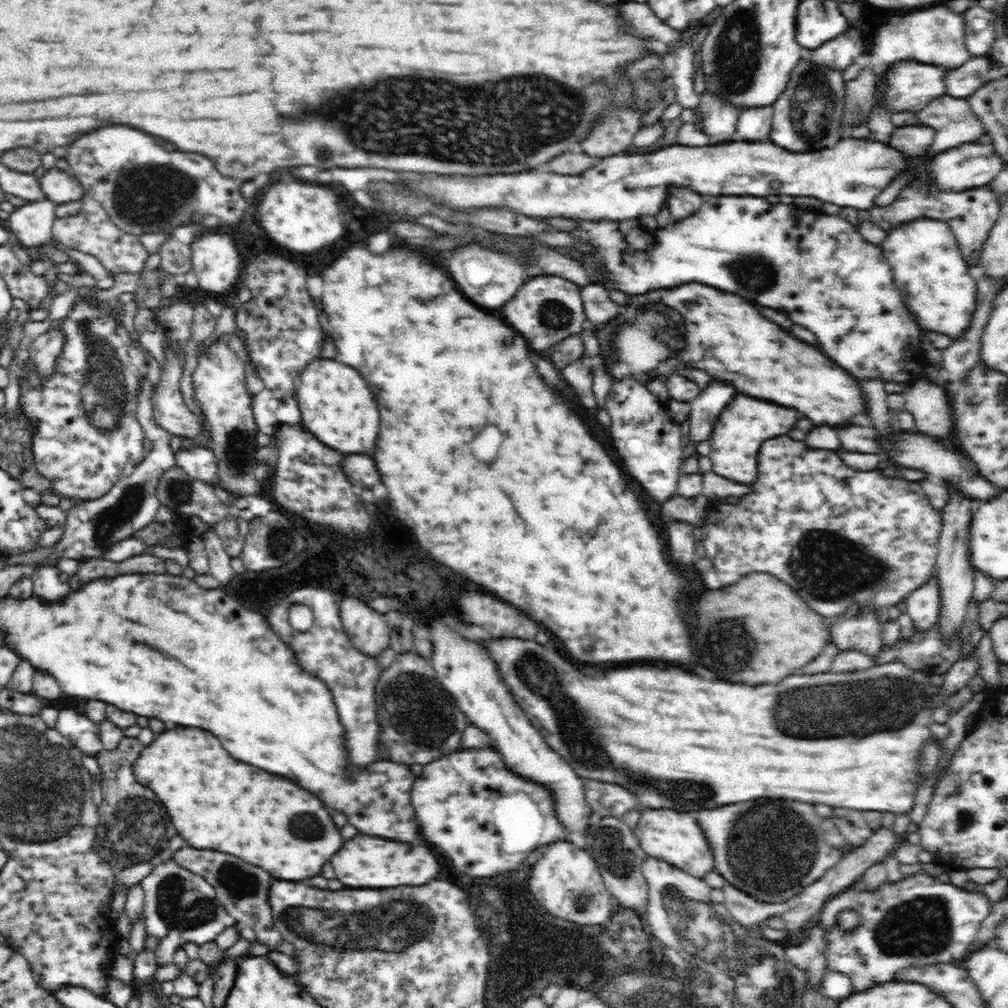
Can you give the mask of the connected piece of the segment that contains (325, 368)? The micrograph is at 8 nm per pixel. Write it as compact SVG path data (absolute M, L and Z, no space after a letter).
M314 359L299 376L296 398L304 416L304 426L322 444L344 454L364 454L374 448L378 438L378 406L364 378L350 366L334 359Z

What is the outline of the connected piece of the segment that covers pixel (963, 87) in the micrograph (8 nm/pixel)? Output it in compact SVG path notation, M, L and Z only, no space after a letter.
M973 56L962 66L947 69L944 75L945 94L958 99L974 94L988 82L986 74L992 68L990 60L989 56Z

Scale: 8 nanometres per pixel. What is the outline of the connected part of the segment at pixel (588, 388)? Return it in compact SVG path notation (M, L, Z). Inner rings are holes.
M586 354L562 370L562 378L574 390L580 404L586 408L596 408L596 396L593 391L593 372L598 363L598 358Z

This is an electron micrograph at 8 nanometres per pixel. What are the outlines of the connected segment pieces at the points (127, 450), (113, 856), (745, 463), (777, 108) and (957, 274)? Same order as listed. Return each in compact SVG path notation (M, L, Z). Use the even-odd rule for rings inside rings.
M78 300L78 302L76 302L76 306L74 306L74 310L70 312L70 316L64 320L62 333L65 335L66 344L64 344L64 348L62 348L60 358L56 360L56 363L58 363L58 376L50 378L50 386L46 388L46 384L44 384L42 390L34 390L28 382L26 382L26 386L22 384L22 394L24 394L24 396L22 396L20 400L22 400L22 408L24 408L26 416L28 416L30 420L36 420L36 422L38 422L38 428L32 430L31 433L31 449L34 457L34 466L38 469L38 472L50 480L52 489L61 496L79 498L82 501L94 500L104 496L104 494L112 488L112 485L116 484L117 479L125 476L134 464L139 463L143 459L143 454L145 453L142 447L144 433L143 428L138 422L135 408L136 402L138 402L136 396L138 396L138 392L140 392L139 386L141 382L146 379L146 372L148 372L148 368L146 368L146 364L144 364L146 356L144 356L136 346L132 346L130 334L126 332L126 328L114 324L110 312L106 312L106 310L102 310L102 308L96 308L94 304L88 304L88 302L84 302L84 300Z
M124 738L114 751L104 749L95 756L102 773L99 784L102 802L98 806L96 847L112 868L120 868L123 862L136 864L144 860L158 860L164 848L168 848L168 840L176 836L176 828L172 826L162 802L158 802L154 792L140 786L132 774L132 764L138 760L142 750L144 744L140 740Z
M738 394L730 402L730 406L726 406L726 410L720 414L710 435L711 451L708 456L712 461L711 470L728 480L751 486L758 474L757 456L762 442L766 438L786 435L796 426L798 420L800 414L796 410Z
M804 58L791 72L785 92L773 104L769 142L786 150L804 152L809 148L833 148L841 139L839 126L845 103L842 71L814 65Z
M913 220L888 230L881 245L886 262L890 264L894 274L894 283L900 287L902 299L910 314L914 314L914 320L920 326L928 328L926 331L946 334L946 337L953 340L962 337L977 308L977 280L974 270L961 254L961 247L958 246L950 225L938 220Z

